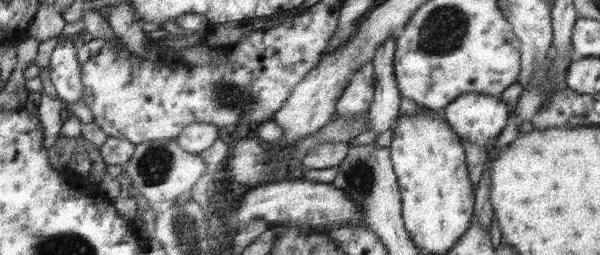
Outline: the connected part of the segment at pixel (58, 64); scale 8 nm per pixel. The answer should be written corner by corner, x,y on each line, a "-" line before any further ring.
67,36
62,37
58,45
53,49
51,57
49,57
49,78
51,84
55,86
58,97
63,99
63,102
73,103
81,101
85,87
82,82
82,66
77,59
76,47
74,44
75,38

